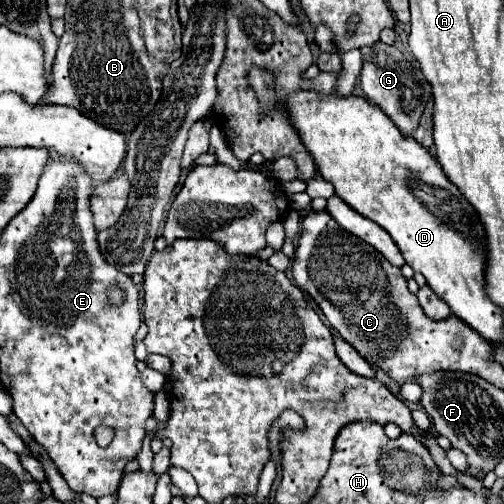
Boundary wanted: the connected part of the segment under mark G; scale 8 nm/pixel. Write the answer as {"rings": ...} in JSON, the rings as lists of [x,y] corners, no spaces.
{"rings":[[[373,43],[361,49],[363,69],[359,75],[359,85],[369,101],[379,105],[387,117],[401,129],[403,135],[411,135],[419,123],[419,117],[425,109],[425,103],[431,99],[431,83],[423,77],[415,63],[409,63],[407,57],[391,45]]]}

